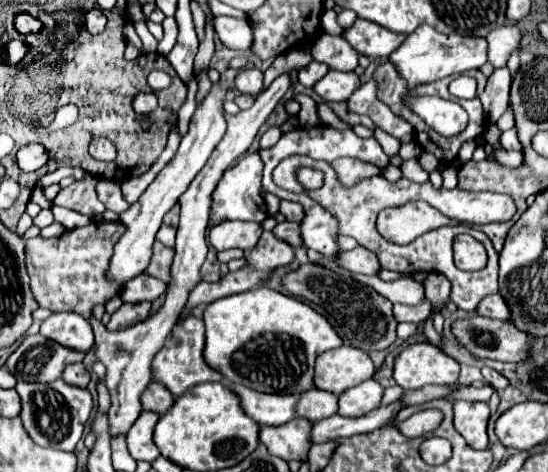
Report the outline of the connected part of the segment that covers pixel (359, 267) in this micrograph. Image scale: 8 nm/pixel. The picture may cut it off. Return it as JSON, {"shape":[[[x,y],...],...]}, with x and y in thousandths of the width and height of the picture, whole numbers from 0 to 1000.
{"shape":[[[662,523],[626,532],[622,540],[615,540],[611,557],[622,570],[633,570],[641,578],[662,578],[662,583],[688,583],[692,570],[695,570],[692,553],[688,553],[688,540],[681,540],[677,532],[670,532]]]}

